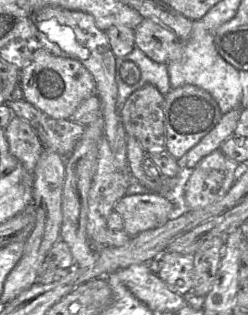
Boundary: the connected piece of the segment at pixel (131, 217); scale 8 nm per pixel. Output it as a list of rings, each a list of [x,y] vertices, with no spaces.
[[[157,193],[124,195],[113,211],[123,219],[123,231],[134,237],[144,231],[165,225],[174,217],[176,205]]]

